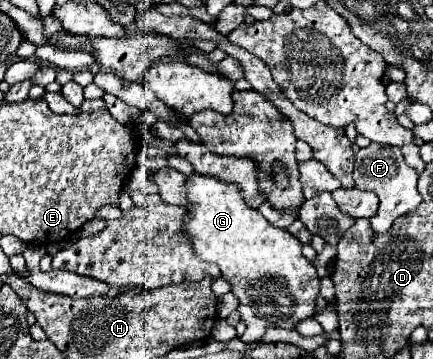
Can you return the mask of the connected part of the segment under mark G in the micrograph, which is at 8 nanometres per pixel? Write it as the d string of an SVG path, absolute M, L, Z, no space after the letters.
M204 174L186 176L186 236L194 252L204 262L216 262L222 278L230 282L232 294L240 300L238 312L246 322L244 342L258 340L266 328L290 328L298 320L314 314L318 296L318 274L302 254L302 242L286 228L272 226L256 208L246 206L238 186L208 178Z

